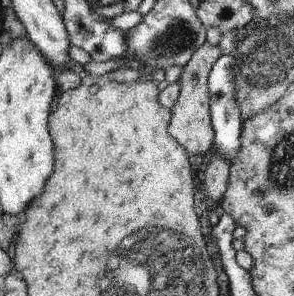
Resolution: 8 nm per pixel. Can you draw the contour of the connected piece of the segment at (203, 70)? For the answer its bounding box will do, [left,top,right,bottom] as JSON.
[169,41,222,155]

